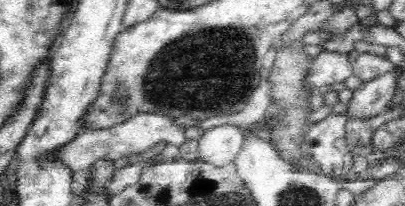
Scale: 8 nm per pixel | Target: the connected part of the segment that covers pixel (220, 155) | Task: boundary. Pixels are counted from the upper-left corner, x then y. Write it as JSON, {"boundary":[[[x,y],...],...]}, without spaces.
{"boundary":[[[231,124],[209,128],[198,140],[200,159],[218,167],[230,163],[241,150],[243,136],[242,130]]]}

